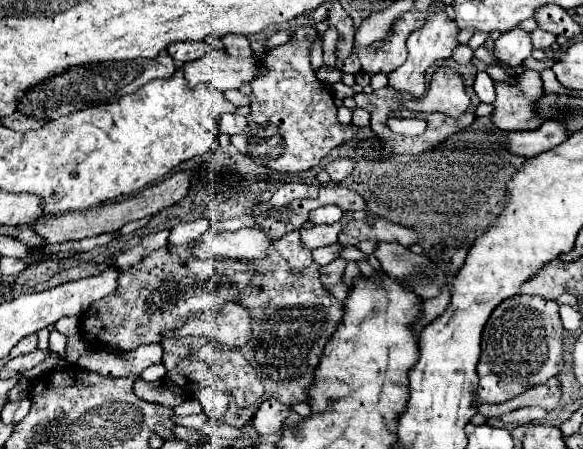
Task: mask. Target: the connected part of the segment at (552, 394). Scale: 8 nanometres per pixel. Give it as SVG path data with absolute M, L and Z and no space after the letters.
M552 377L548 383L544 385L538 385L534 389L528 389L526 393L510 399L510 401L504 401L500 405L480 405L478 411L486 417L496 417L496 415L502 415L502 413L510 413L514 409L520 409L520 407L526 407L526 405L538 405L546 411L552 411L558 407L560 403L560 397L562 397L562 389L560 389L560 381L558 377Z

